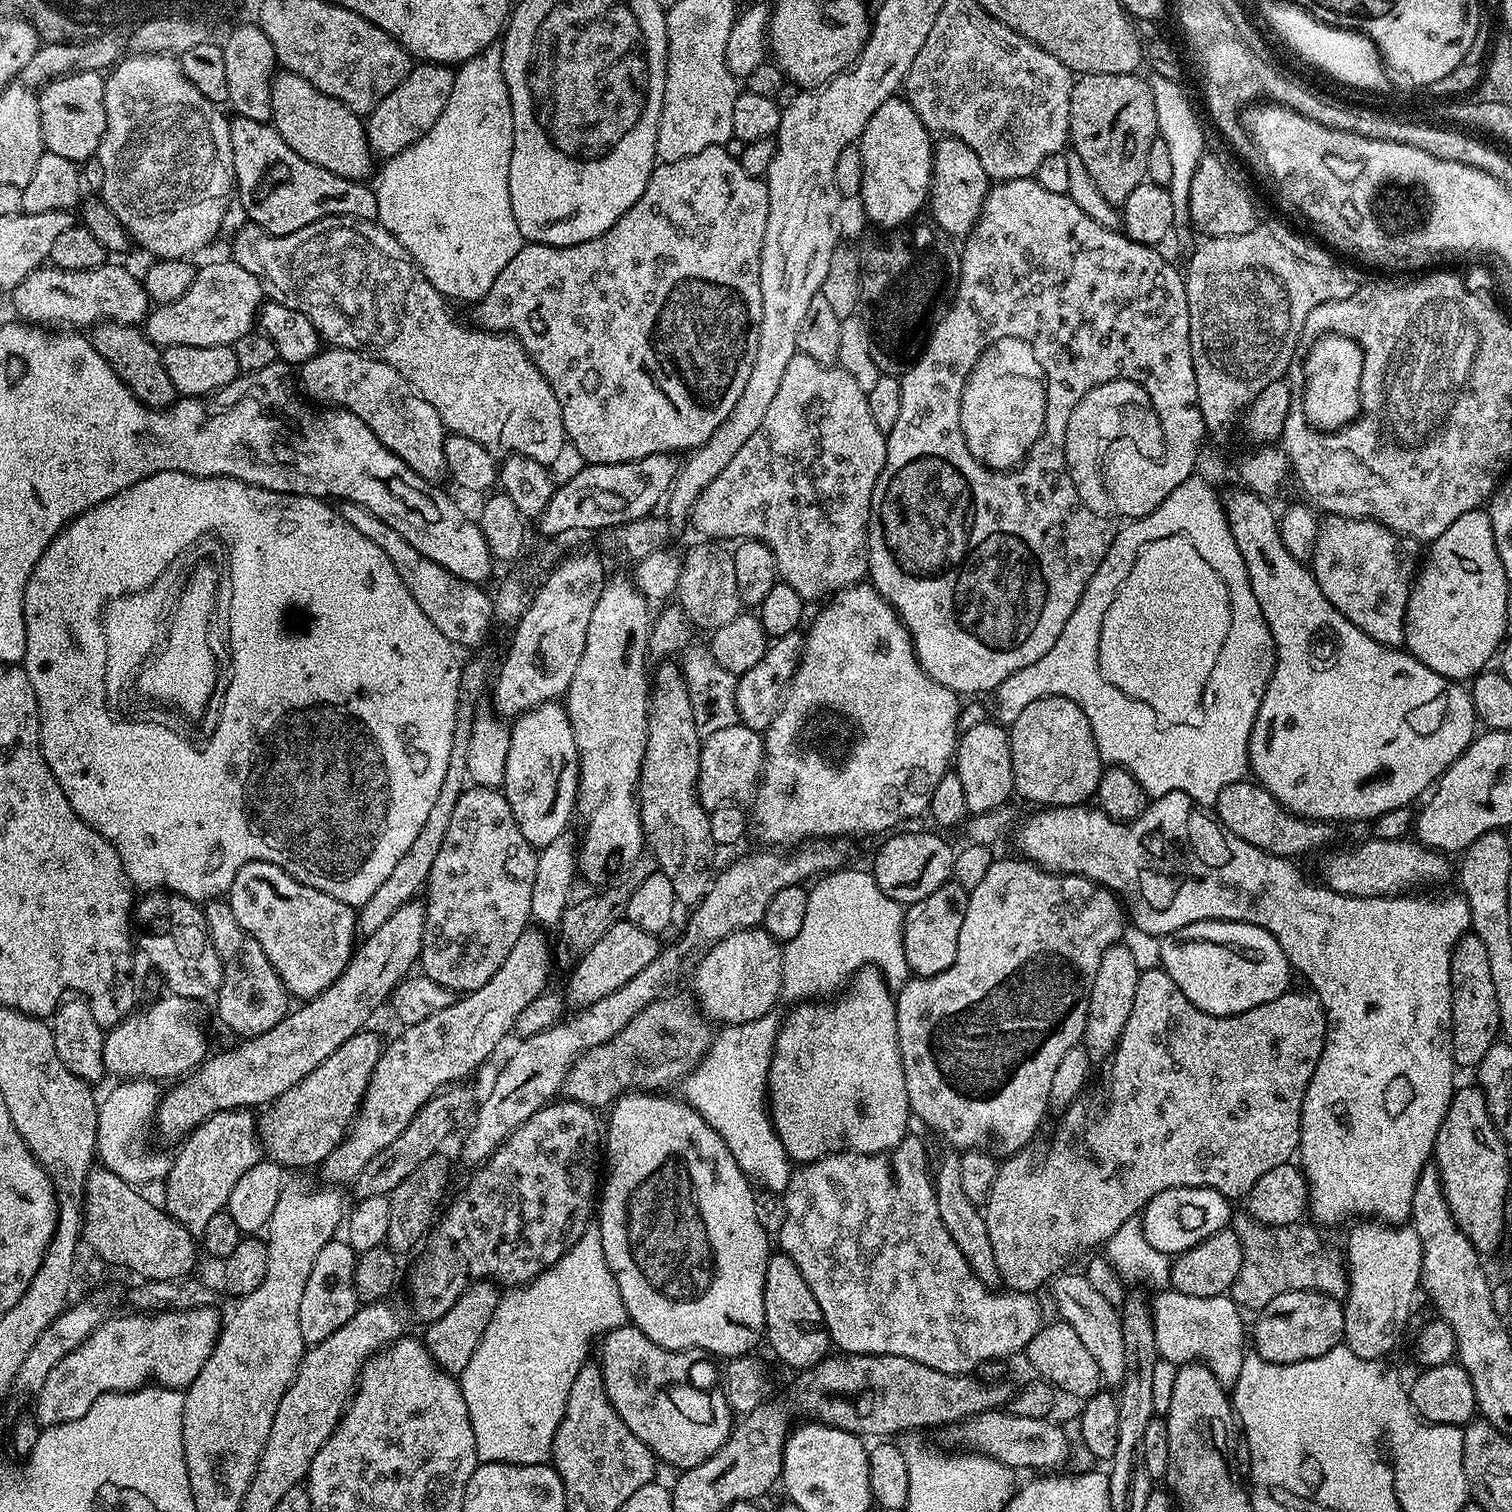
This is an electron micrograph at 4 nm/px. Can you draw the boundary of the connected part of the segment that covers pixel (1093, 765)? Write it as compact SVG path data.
M1043 696L1041 700L1030 702L1030 706L1026 706L1022 710L1022 714L1018 714L1018 718L1010 726L1010 739L1012 741L1012 769L1014 770L1014 792L1017 797L1021 796L1024 800L1036 804L1032 806L1047 806L1049 808L1065 808L1066 806L1074 806L1075 804L1087 805L1089 801L1095 797L1096 787L1100 781L1102 771L1102 761L1100 751L1094 742L1094 734L1090 730L1090 722L1086 722L1086 714L1082 714L1082 710L1073 700L1067 700L1061 696Z

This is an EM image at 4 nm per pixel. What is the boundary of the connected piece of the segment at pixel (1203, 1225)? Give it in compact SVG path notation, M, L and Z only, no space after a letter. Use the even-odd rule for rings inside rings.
M1171 1188L1162 1190L1142 1209L1146 1242L1165 1254L1179 1254L1198 1246L1215 1232L1229 1227L1234 1215L1228 1197L1213 1188Z

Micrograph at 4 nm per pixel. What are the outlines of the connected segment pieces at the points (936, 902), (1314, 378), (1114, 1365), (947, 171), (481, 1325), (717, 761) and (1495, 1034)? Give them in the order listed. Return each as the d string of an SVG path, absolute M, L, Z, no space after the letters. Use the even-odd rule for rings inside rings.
M946 883L934 890L934 894L926 894L922 902L907 905L902 946L913 977L942 974L942 970L946 970L958 954L958 933L962 930L962 918L966 918L969 889L956 883Z
M1327 333L1316 341L1304 364L1304 394L1300 407L1317 431L1336 431L1360 414L1360 388L1364 352L1345 336Z
M1065 1270L1051 1281L1052 1300L1060 1311L1059 1319L1063 1323L1074 1326L1078 1338L1086 1345L1094 1362L1098 1362L1100 1379L1105 1385L1119 1386L1126 1374L1126 1346L1122 1346L1121 1313L1087 1280L1073 1270Z
M944 136L935 141L932 149L932 190L928 194L927 207L932 208L931 219L953 238L966 238L971 234L976 219L988 197L990 181L978 154L956 136Z
M485 1279L475 1281L460 1295L458 1302L442 1314L442 1318L427 1325L428 1333L423 1333L422 1339L443 1372L459 1374L466 1370L470 1358L474 1358L474 1350L478 1350L478 1342L482 1342L482 1334L486 1334L486 1326L490 1326L490 1318L494 1318L501 1295L501 1289L495 1283Z
M737 722L710 734L700 745L700 773L696 779L696 794L701 806L711 810L723 804L747 805L756 795L763 770L764 737L761 733Z
M1466 934L1454 946L1450 962L1452 979L1452 1058L1457 1069L1475 1069L1486 1058L1486 1050L1501 1035L1498 1001L1490 979L1490 958L1482 938Z

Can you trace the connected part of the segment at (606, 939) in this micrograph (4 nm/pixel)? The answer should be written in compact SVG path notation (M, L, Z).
M627 918L611 926L588 952L575 961L576 969L568 980L567 1003L583 1009L626 986L632 978L642 974L642 970L646 970L646 966L650 966L660 953L662 944L656 940L659 940L657 933L638 930L638 926L631 924Z

